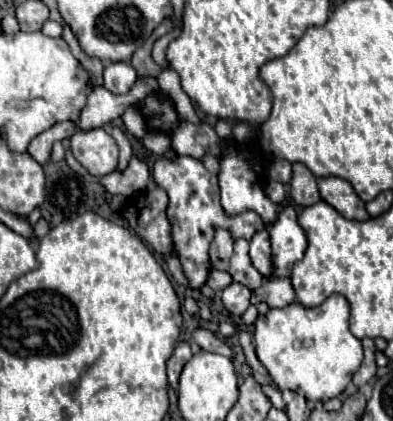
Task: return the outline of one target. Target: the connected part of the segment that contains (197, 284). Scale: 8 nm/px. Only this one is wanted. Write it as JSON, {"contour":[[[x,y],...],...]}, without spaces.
{"contour":[[[158,157],[152,167],[152,177],[158,187],[168,193],[168,221],[172,225],[172,241],[182,263],[182,271],[192,289],[200,289],[210,275],[208,245],[214,237],[214,225],[230,229],[232,237],[250,239],[258,229],[264,229],[262,219],[254,211],[228,217],[220,205],[220,189],[216,175],[210,175],[202,161],[194,157]]]}

